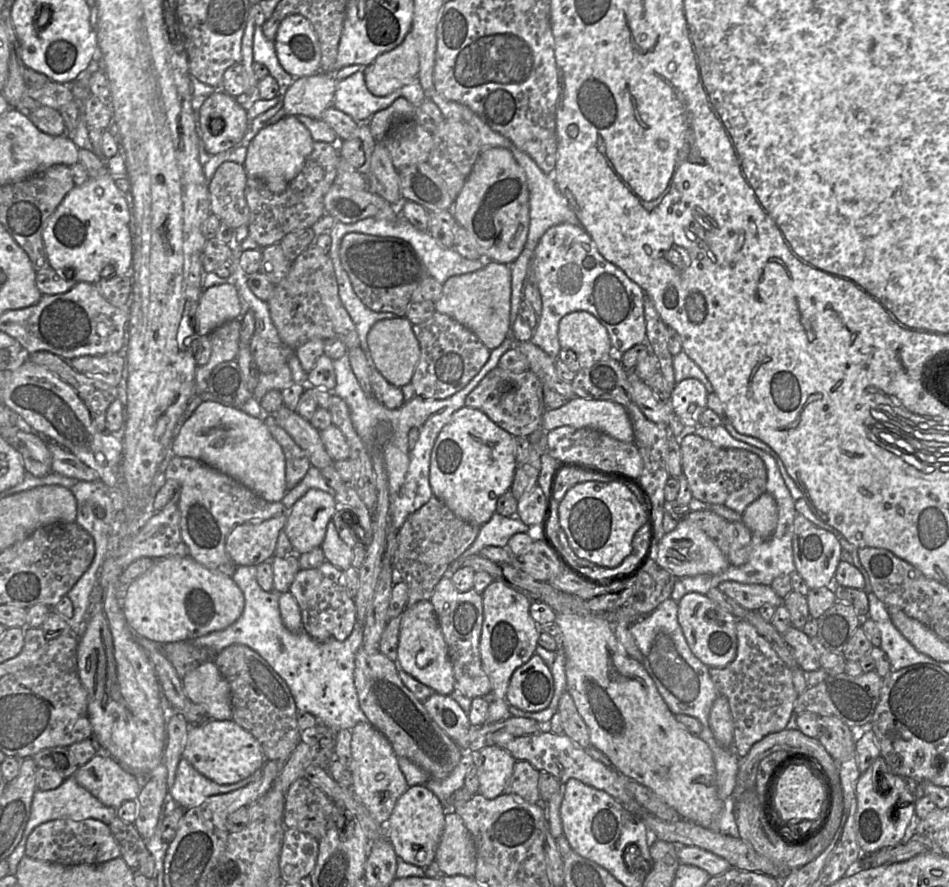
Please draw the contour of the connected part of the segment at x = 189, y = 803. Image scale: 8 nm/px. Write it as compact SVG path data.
M181 758L176 771L173 786L170 789L170 797L178 806L190 809L201 805L208 797L229 793L255 782L262 775L262 769L258 769L249 777L234 784L219 785L199 773L186 759Z

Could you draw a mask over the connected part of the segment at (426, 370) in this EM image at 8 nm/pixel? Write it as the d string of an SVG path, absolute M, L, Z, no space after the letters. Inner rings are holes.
M435 312L423 323L413 325L420 345L420 358L411 384L417 396L446 399L463 389L482 369L490 357L489 350L469 329L448 315Z

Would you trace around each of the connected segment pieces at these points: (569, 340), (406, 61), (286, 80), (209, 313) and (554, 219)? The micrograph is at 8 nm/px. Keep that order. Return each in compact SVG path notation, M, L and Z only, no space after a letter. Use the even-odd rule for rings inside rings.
M575 311L564 316L559 323L558 340L562 349L573 351L578 360L581 368L588 368L603 358L608 358L612 355L622 355L615 353L608 332L606 328L589 312Z
M410 30L401 44L377 56L363 72L367 89L375 96L387 96L413 81L418 71L417 41Z
M261 26L255 27L253 38L253 60L267 67L269 74L277 81L279 95L285 96L292 85L294 77L286 72L278 61L274 41L268 40Z
M223 283L204 289L197 307L200 336L209 335L220 325L237 319L241 302L234 285Z
M484 121L481 124L476 124L482 151L491 147L502 147L511 152L517 163L524 170L526 175L528 190L529 190L529 230L525 246L519 257L509 265L511 270L511 303L510 303L510 318L509 318L509 337L515 340L512 333L512 324L519 315L520 303L523 299L524 281L528 269L530 269L530 262L534 254L535 247L537 246L542 235L552 226L569 223L573 225L580 225L580 222L575 215L574 211L569 206L565 196L559 191L555 183L553 174L545 174L535 163L535 161L525 152L519 150L515 145L506 137L494 132Z

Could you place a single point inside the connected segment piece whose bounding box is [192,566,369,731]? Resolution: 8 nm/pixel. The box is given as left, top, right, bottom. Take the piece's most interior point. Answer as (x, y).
(320, 675)

